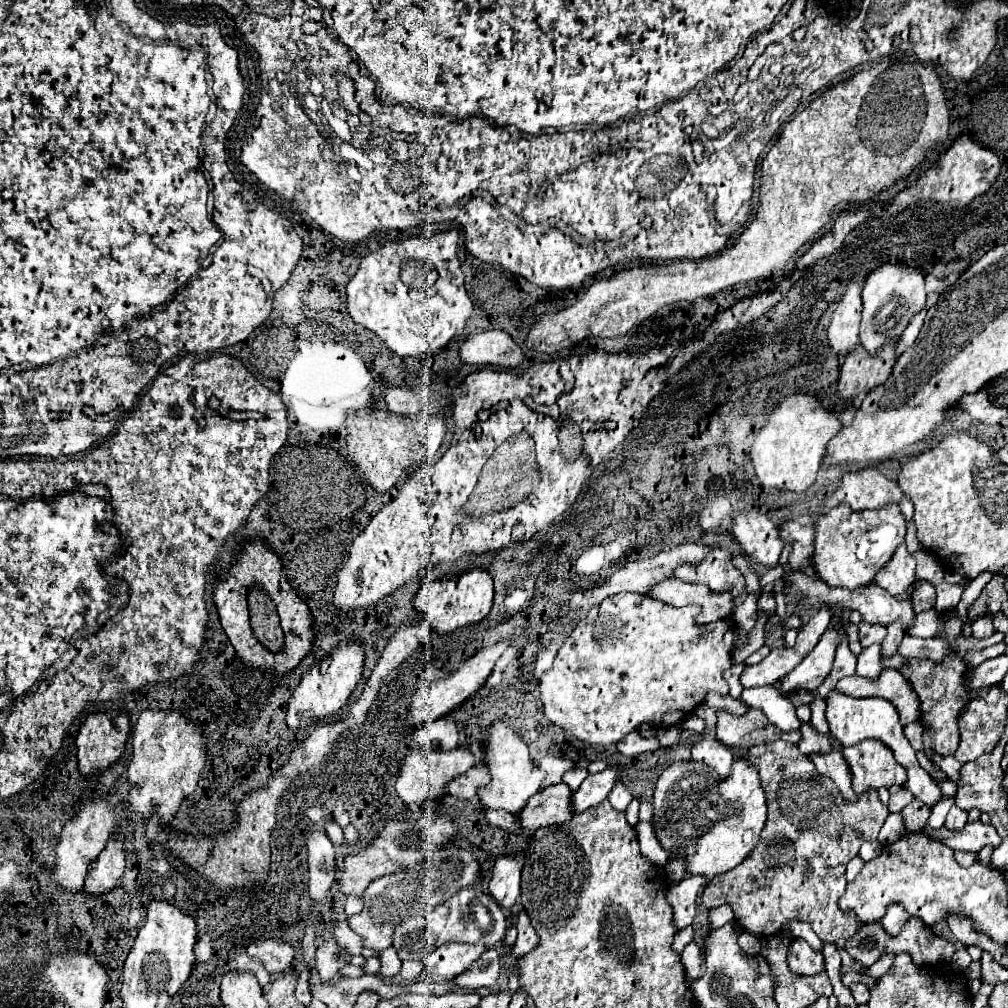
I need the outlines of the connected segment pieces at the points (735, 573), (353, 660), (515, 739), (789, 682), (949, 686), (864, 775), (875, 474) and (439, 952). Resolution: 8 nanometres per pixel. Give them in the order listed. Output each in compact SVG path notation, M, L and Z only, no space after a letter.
M713 548L709 558L701 566L697 566L697 568L679 566L675 570L675 576L685 580L685 582L705 584L713 592L729 590L729 592L733 592L735 598L743 592L743 586L745 586L743 574L731 564L729 552L721 550L721 548Z
M341 642L333 650L331 664L325 672L313 666L299 682L293 698L287 704L287 720L285 720L287 728L303 730L327 716L335 716L337 712L341 712L343 706L347 706L357 682L361 680L361 670L363 670L363 646L357 642Z
M501 720L495 722L491 736L487 738L487 744L483 748L483 760L487 762L487 766L491 768L491 784L483 786L477 796L479 802L489 808L489 810L505 810L511 814L519 814L521 808L525 808L525 804L529 802L531 796L535 796L537 792L541 792L541 782L545 778L545 772L539 770L527 752L527 744L515 734L515 730L507 728Z
M843 622L839 628L831 626L821 636L817 646L803 658L803 662L781 680L781 692L785 694L785 692L797 690L797 688L807 688L811 692L817 690L823 684L823 680L829 676L829 672L833 668L837 644L843 638L849 638L847 624Z
M911 658L911 666L901 670L901 674L911 682L915 688L919 700L921 700L921 720L935 728L933 736L933 750L939 754L953 754L957 748L957 738L959 738L959 728L957 728L957 716L959 712L967 706L967 702L973 698L969 690L965 688L965 672L967 666L963 658L949 658L941 664L933 664L929 660L921 658Z
M865 740L857 746L841 750L849 770L853 774L853 790L857 794L865 792L865 788L889 788L891 784L903 786L907 772L901 764L895 762L889 746L881 744L881 740Z
M861 468L843 474L841 486L835 490L827 506L849 504L853 510L879 510L885 504L899 504L903 492L899 486L885 478L877 468Z
M445 944L437 948L427 960L425 970L431 970L431 980L445 982L453 980L459 972L463 972L481 952L485 950L483 944L465 946L465 944Z

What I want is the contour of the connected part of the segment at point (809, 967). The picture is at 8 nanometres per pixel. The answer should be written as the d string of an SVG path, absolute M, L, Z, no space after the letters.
M793 940L787 954L789 970L799 976L811 976L825 970L825 958L821 952L815 952L805 940Z

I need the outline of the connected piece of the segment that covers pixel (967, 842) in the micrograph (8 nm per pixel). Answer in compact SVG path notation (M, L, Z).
M973 822L967 824L961 832L949 832L947 828L939 828L939 830L931 830L931 828L923 828L925 834L929 834L933 840L941 840L943 844L947 844L953 850L965 850L965 852L979 852L983 846L993 846L997 848L1001 844L1001 836L997 834L997 830L991 824L983 824L983 822Z

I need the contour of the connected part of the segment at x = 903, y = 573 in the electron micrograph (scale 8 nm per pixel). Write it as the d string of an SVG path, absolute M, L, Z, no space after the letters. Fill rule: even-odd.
M905 544L897 548L893 560L877 574L875 582L885 588L889 594L905 594L915 582L915 560L907 552Z

